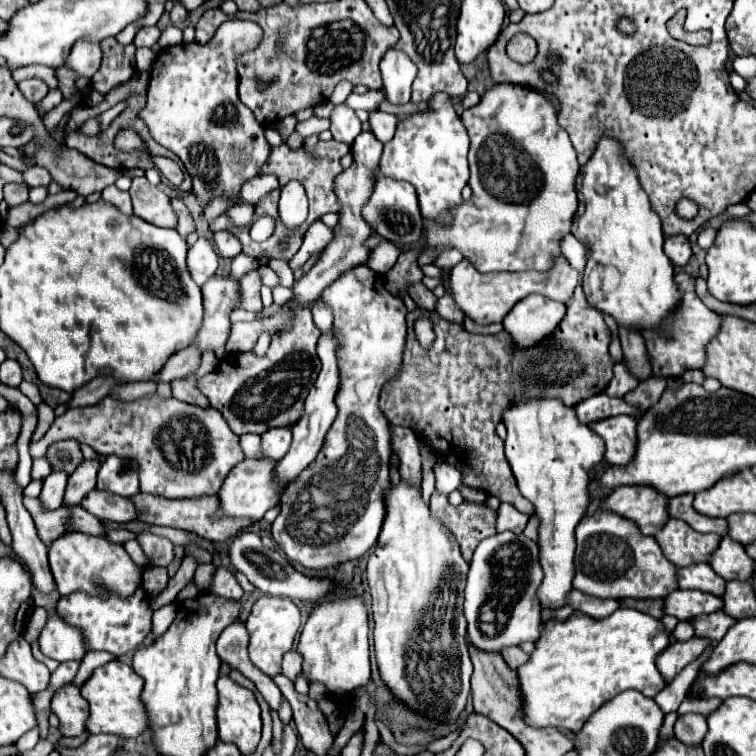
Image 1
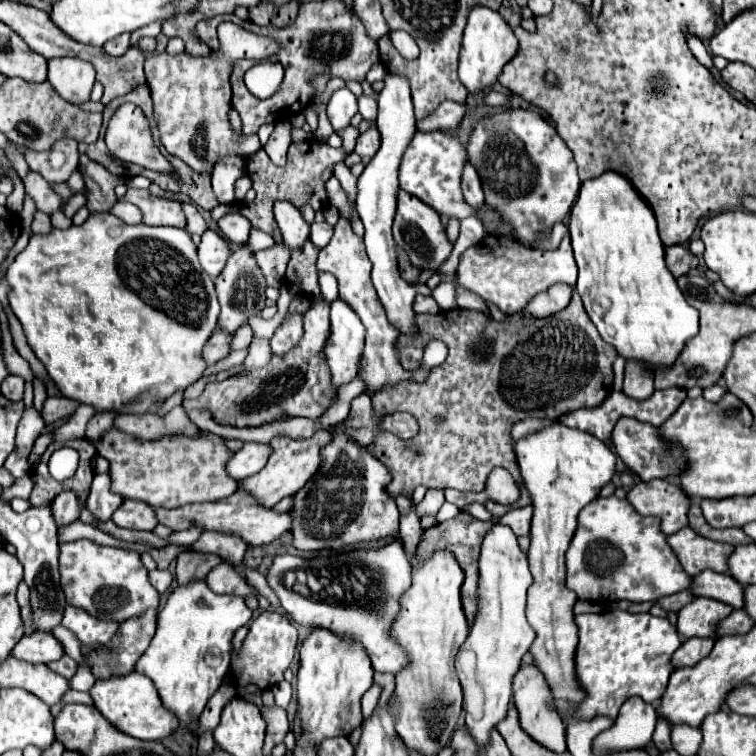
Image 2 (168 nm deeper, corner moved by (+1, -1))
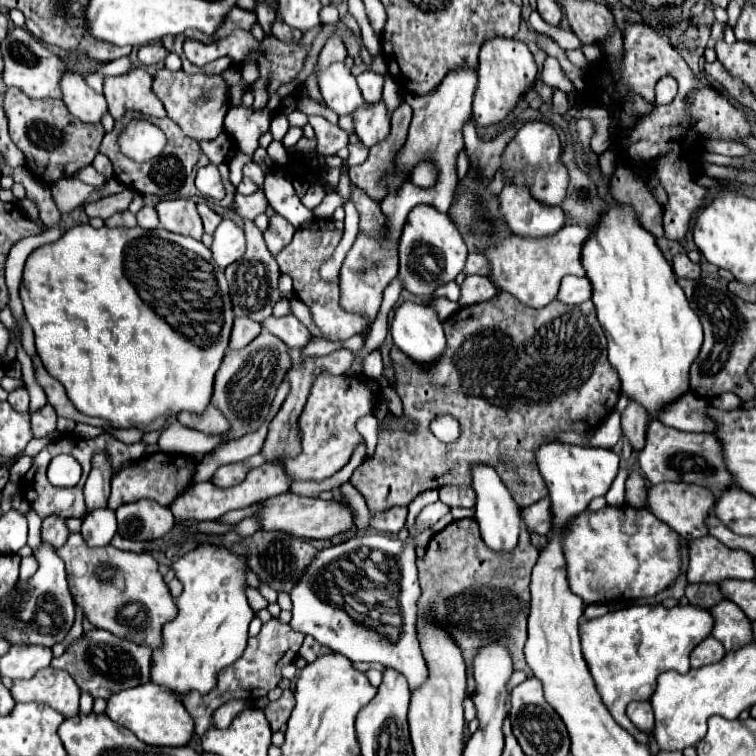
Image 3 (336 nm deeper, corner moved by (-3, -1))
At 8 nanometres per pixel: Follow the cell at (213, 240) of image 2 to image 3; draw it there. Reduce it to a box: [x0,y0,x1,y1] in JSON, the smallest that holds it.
[210,219,246,269]

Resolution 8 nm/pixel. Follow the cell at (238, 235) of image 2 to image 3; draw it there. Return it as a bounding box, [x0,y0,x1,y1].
[234,191,268,219]

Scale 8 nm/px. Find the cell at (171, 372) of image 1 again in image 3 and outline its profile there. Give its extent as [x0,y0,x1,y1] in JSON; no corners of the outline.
[230,317,262,349]

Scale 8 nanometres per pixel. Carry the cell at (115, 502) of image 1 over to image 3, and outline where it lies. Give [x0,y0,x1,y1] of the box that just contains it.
[116,499,174,541]

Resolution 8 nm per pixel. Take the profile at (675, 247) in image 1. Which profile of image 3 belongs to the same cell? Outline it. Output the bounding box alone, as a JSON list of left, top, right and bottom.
[672,253,700,279]

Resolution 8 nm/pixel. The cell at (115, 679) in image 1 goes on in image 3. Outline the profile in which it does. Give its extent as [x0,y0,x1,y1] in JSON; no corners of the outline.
[106,681,194,747]

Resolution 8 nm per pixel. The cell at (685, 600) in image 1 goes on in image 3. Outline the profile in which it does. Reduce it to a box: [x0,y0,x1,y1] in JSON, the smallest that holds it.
[712,601,752,651]

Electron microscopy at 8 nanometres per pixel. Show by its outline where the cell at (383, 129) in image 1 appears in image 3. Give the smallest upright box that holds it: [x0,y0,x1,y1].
[356,69,384,103]

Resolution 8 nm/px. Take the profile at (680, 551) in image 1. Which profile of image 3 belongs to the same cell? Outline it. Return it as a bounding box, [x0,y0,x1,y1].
[690,535,754,583]

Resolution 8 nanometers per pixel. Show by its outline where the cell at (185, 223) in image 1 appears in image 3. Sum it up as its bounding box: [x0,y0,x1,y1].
[198,201,222,233]

